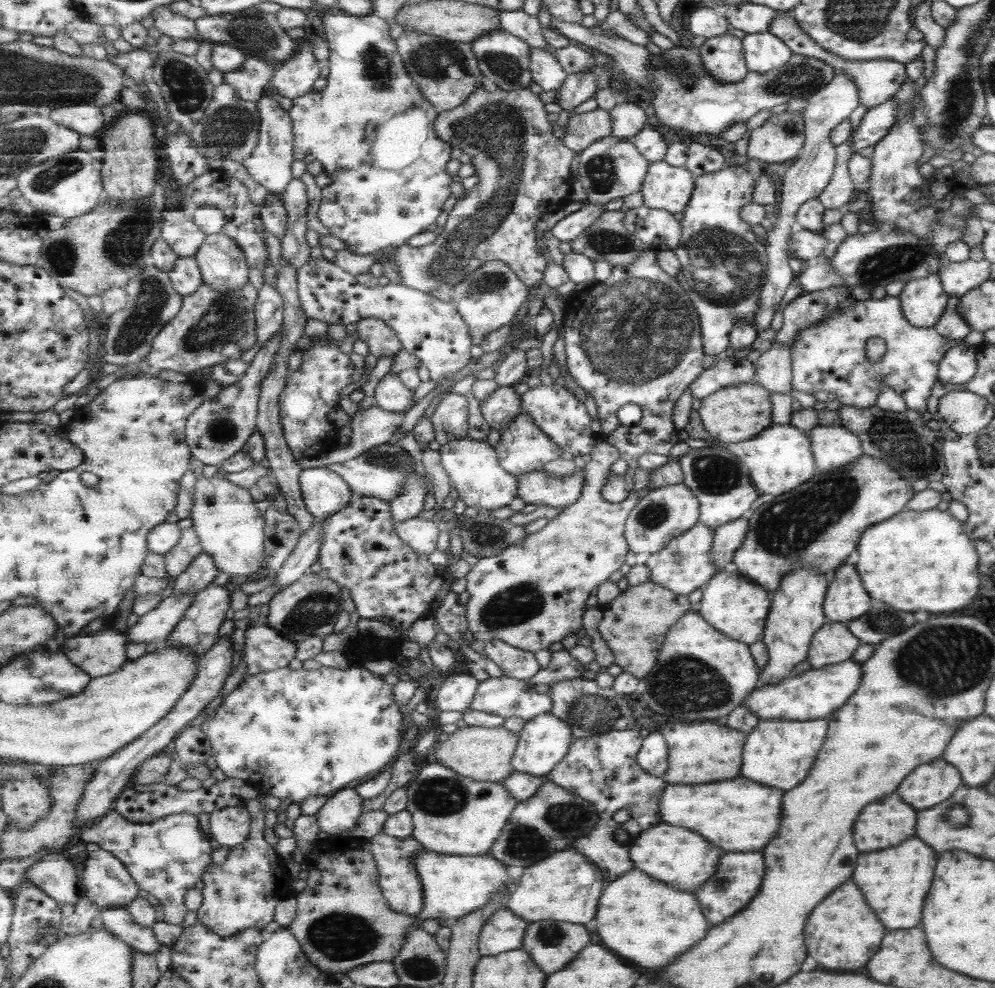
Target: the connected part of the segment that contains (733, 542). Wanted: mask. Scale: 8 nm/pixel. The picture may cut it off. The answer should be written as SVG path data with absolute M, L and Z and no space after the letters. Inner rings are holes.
M731 520L727 524L721 524L714 528L713 547L711 547L710 560L716 568L716 572L723 571L725 564L732 561L732 555L737 547L742 544L747 530L747 521Z

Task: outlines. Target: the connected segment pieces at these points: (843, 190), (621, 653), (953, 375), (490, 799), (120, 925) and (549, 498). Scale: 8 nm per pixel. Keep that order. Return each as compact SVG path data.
M852 134L849 135L845 142L834 145L835 162L831 178L827 186L816 196L816 199L825 208L845 210L846 204L856 188L850 179L847 168L847 161L853 154L850 149L851 139Z
M649 581L629 586L613 602L601 607L602 619L598 630L615 655L615 664L628 673L643 680L658 663L659 651L666 642L670 628L686 614L697 609L685 595L675 594L658 582Z
M961 341L947 349L938 364L937 381L952 385L967 382L976 371L976 349Z
M432 760L424 762L422 764L421 770L417 775L417 779L407 787L407 793L408 807L406 810L409 810L409 812L411 812L411 815L413 815L413 821L415 822L415 824L413 824L414 831L412 837L423 844L427 851L442 852L443 854L447 855L479 856L489 854L498 838L502 835L503 828L507 827L507 824L511 824L511 814L514 814L516 806L518 805L518 800L511 794L511 792L507 791L507 788L505 788L503 784L479 782L472 780L467 776L457 775L453 769L449 769L449 767L445 767L445 765L433 762Z
M103 909L100 916L102 916L101 928L108 928L115 936L137 951L153 955L161 948L162 942L157 938L152 927L139 924L128 909Z
M582 469L564 477L545 471L533 471L520 474L518 481L517 496L525 503L564 509L579 500L586 483L586 476Z

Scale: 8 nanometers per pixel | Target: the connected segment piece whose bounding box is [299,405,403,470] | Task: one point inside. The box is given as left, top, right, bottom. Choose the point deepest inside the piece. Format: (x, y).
(372, 427)

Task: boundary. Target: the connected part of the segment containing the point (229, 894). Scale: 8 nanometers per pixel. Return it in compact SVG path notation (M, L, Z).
M259 797L248 800L246 807L252 815L250 838L245 843L230 848L222 865L211 863L202 878L204 882L204 887L202 888L204 903L197 911L197 920L206 924L221 936L239 934L239 932L246 931L247 928L258 928L261 931L265 924L269 924L271 920L274 920L275 909L278 904L292 895L292 879L289 878L289 872L287 872L284 860L277 855L277 852L273 849L274 846L267 842L264 835L265 812L261 800L259 800Z

